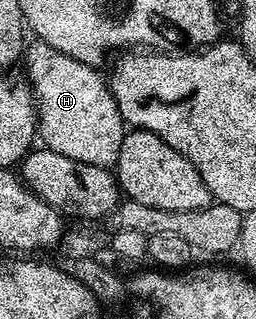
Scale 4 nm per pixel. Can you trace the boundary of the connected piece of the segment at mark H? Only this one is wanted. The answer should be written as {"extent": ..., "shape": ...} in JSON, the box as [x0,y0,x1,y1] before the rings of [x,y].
{"extent":[24,41,128,168],"shape":[[[41,41],[27,46],[24,64],[29,86],[36,104],[36,131],[44,142],[45,150],[64,153],[72,161],[113,168],[120,157],[120,145],[128,130],[116,105],[107,80],[98,76],[93,67],[84,65],[60,49]]]}

